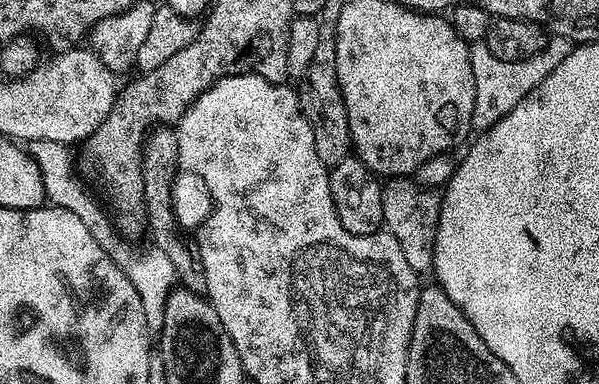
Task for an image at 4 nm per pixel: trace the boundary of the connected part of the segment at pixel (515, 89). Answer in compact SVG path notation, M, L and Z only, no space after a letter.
M551 36L544 46L542 52L537 53L528 60L518 60L517 62L505 62L497 58L485 42L472 43L469 47L469 62L473 66L473 118L471 127L476 133L481 133L489 126L496 124L529 90L533 90L539 83L548 76L565 58L569 58L572 41L561 38L560 36Z

